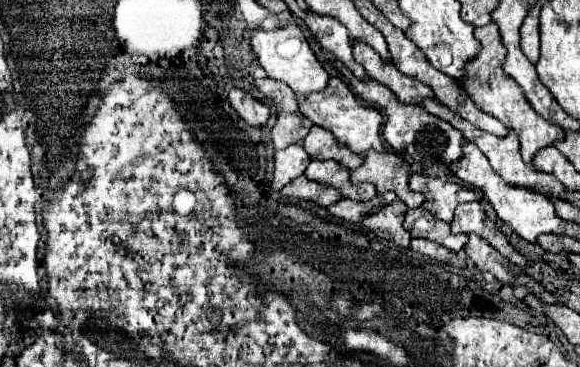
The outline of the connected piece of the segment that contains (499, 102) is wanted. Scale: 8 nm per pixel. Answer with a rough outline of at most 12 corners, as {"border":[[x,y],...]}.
{"border":[[494,22],[474,28],[484,76],[466,64],[464,90],[480,110],[510,126],[522,158],[562,140],[564,130],[540,118],[516,82]]}

